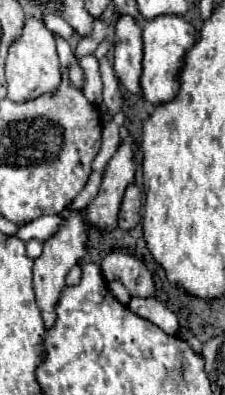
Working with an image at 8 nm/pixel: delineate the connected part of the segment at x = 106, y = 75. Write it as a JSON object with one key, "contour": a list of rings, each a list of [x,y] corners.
{"contour":[[[107,58],[99,62],[101,80],[103,80],[103,104],[111,114],[115,114],[121,108],[121,92],[119,92],[119,80],[113,72],[113,66]]]}

